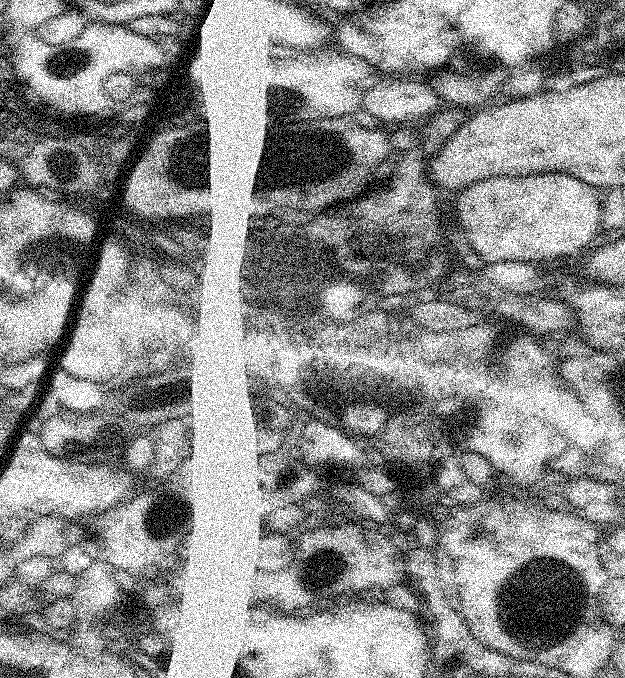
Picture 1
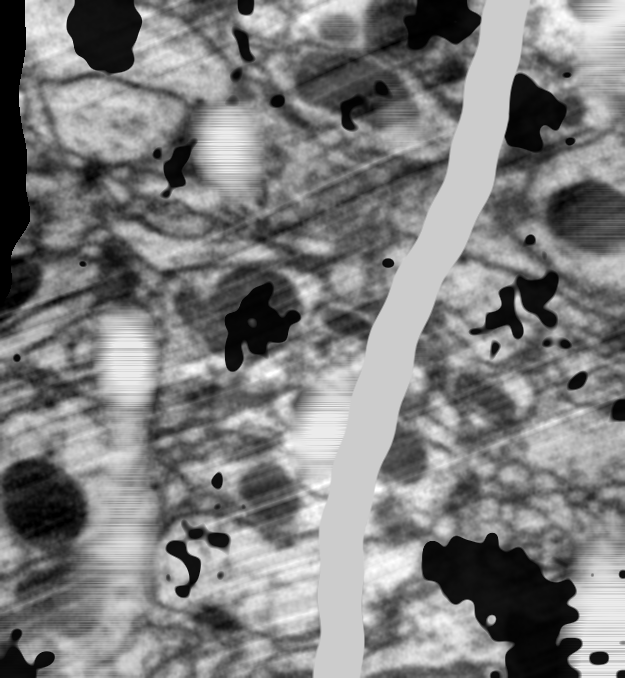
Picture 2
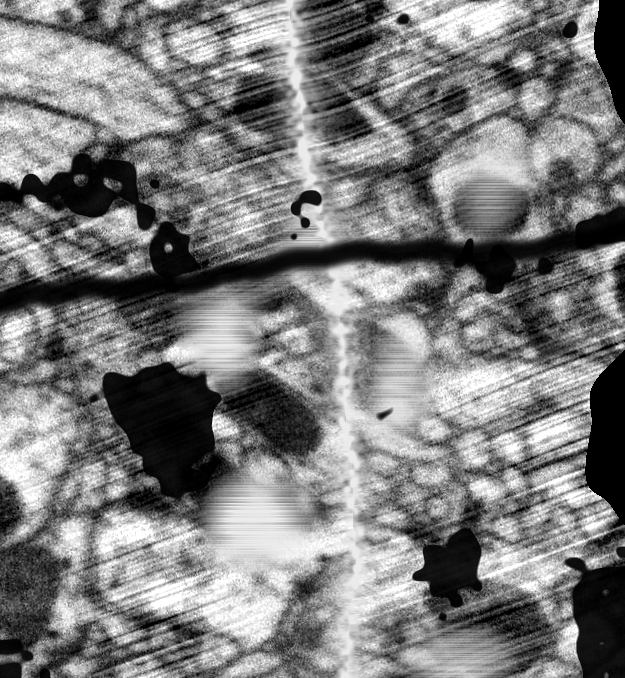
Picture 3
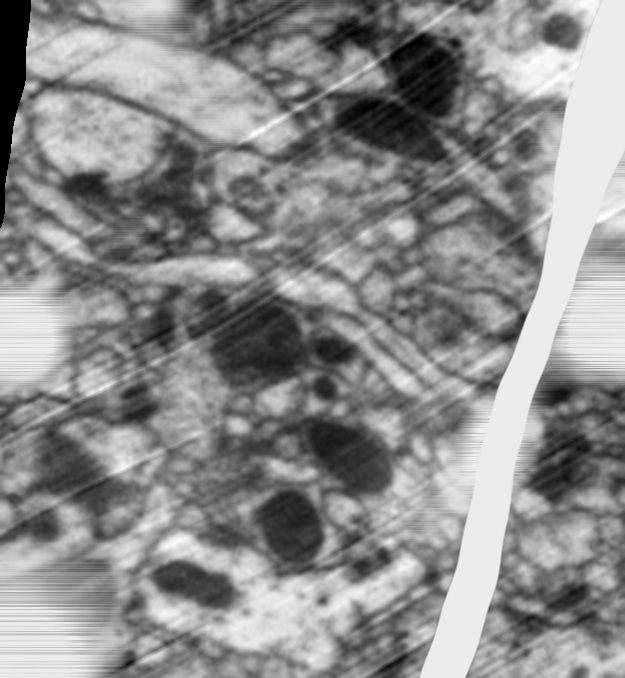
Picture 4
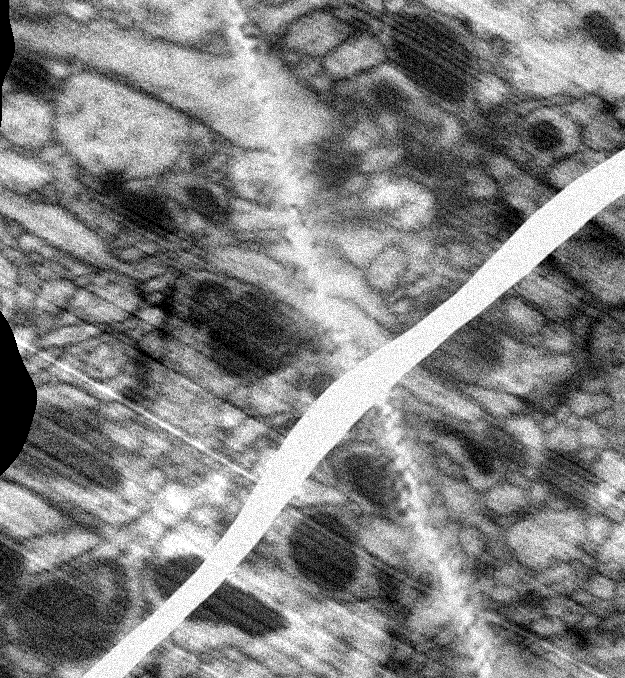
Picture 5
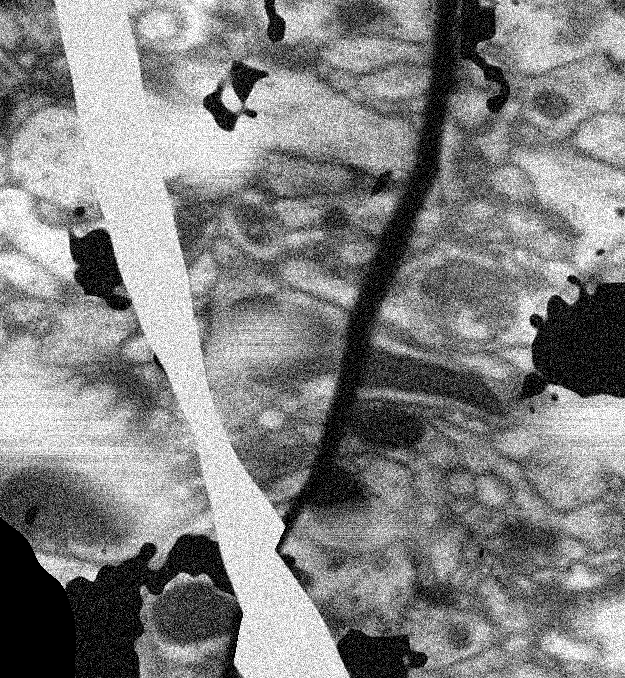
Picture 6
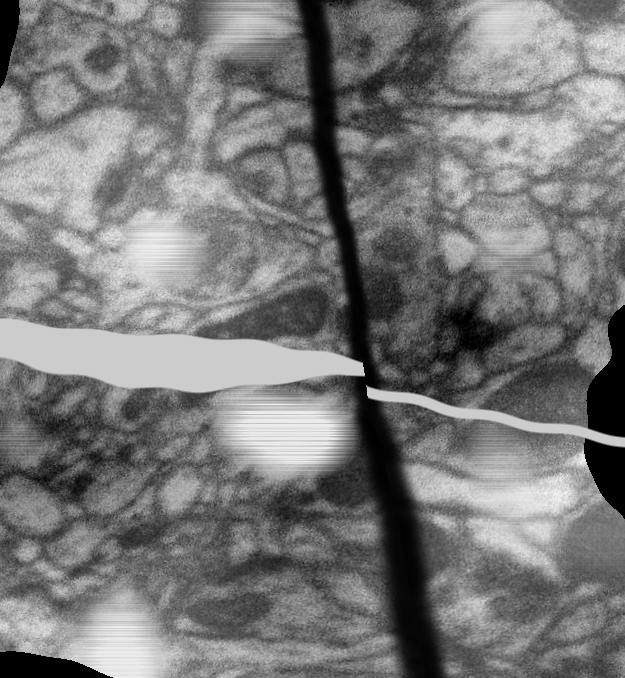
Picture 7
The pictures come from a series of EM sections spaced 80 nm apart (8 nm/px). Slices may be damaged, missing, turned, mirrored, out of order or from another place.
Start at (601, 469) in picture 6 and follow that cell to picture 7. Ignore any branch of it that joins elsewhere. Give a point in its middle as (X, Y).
(108, 487)

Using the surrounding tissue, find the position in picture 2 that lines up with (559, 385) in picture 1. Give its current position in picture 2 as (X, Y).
(80, 283)

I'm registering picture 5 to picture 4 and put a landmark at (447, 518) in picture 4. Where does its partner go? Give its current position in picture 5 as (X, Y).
(474, 532)

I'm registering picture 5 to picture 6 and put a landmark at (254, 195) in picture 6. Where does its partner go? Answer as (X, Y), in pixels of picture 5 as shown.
(224, 192)

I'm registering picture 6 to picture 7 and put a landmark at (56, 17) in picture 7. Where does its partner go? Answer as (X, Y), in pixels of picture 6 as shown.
(601, 60)

